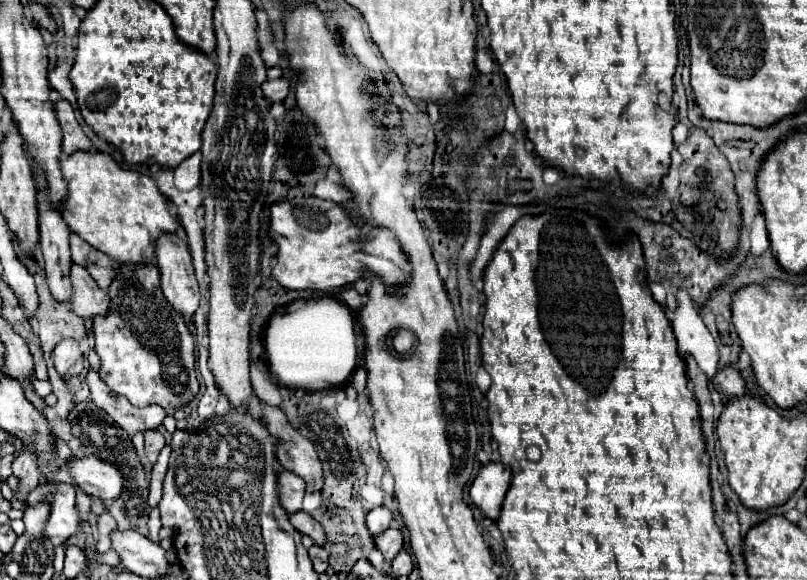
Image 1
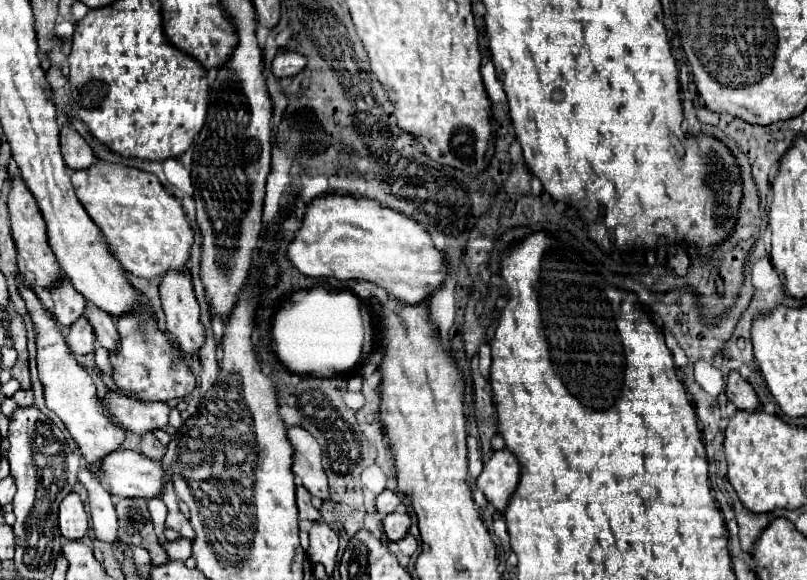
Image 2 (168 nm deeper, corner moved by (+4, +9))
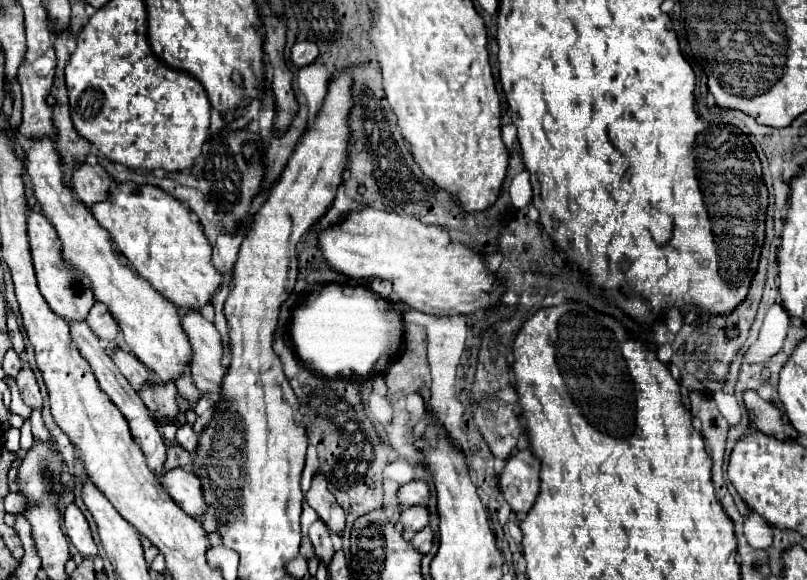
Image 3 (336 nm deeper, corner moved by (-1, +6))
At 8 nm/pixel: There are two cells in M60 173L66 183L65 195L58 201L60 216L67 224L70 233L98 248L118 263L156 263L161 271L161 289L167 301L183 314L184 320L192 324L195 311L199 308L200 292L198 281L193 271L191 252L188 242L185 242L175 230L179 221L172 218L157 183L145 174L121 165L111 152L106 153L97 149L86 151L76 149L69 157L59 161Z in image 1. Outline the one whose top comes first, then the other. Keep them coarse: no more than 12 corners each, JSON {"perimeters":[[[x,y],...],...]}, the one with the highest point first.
{"perimeters":[[[111,152],[60,159],[59,211],[115,262],[176,232],[151,177]],[[160,232],[155,261],[165,298],[191,325],[200,287],[188,242]]]}

